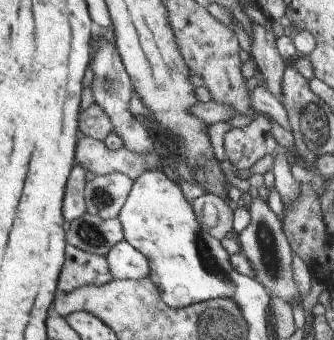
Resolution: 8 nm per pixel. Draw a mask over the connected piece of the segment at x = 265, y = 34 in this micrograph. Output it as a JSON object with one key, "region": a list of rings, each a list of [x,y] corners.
{"region":[[[253,22],[251,51],[257,70],[262,73],[265,87],[281,101],[281,80],[285,69],[285,57],[277,50],[277,41],[272,33]]]}

